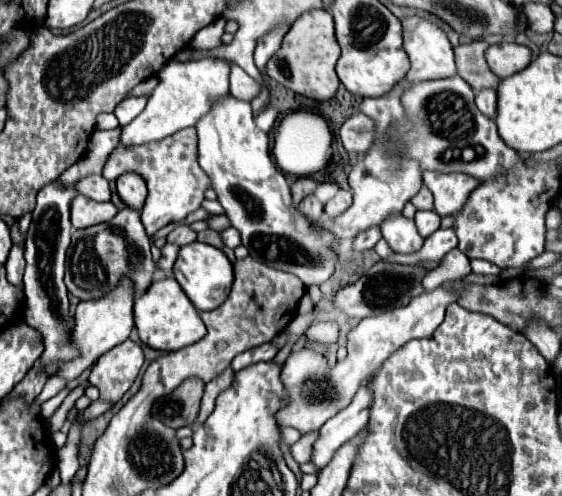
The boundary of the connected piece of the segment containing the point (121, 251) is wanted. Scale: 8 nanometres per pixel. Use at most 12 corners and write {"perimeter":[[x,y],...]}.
{"perimeter":[[140,211],[78,229],[64,283],[102,299],[124,277],[140,297],[156,261]]}

